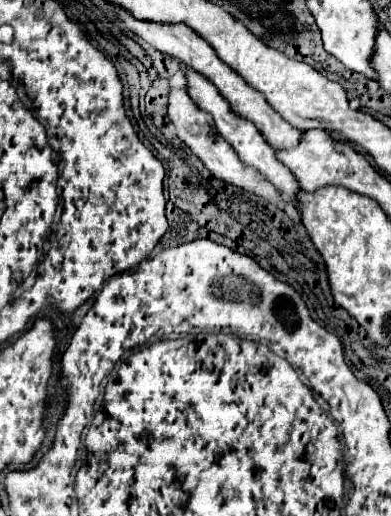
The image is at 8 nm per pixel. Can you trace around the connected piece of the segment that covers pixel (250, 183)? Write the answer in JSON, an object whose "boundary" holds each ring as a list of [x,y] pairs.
{"boundary":[[[171,89],[171,93],[169,93],[169,105],[167,105],[167,115],[169,115],[171,123],[173,123],[175,129],[177,129],[177,137],[203,161],[203,165],[205,165],[217,179],[221,179],[221,181],[225,181],[225,183],[231,183],[231,185],[237,185],[237,187],[241,187],[241,189],[245,189],[245,191],[251,191],[251,193],[255,193],[255,195],[259,195],[259,197],[265,197],[265,199],[277,203],[281,209],[287,207],[287,199],[283,199],[283,197],[275,191],[275,187],[273,187],[269,181],[265,181],[265,177],[263,177],[259,171],[255,171],[253,167],[245,167],[245,165],[237,159],[237,153],[231,149],[231,145],[215,133],[215,125],[213,125],[211,115],[205,113],[205,111],[201,111],[201,109],[197,109],[197,107],[193,105],[193,101],[189,99],[189,95],[187,95],[185,89]]]}

